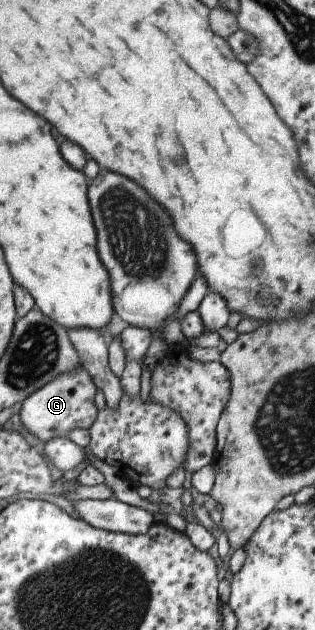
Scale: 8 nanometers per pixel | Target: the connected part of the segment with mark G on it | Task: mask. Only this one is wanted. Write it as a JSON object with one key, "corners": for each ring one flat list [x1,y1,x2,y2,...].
{"corners":[[81,364,75,373,59,376,27,398,19,413,21,422,29,433,45,443,58,437,67,437,74,429,88,430,99,412,94,402,97,392,96,385]]}

